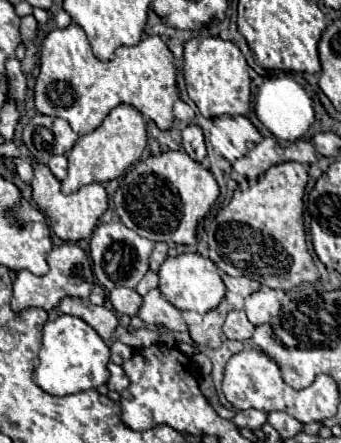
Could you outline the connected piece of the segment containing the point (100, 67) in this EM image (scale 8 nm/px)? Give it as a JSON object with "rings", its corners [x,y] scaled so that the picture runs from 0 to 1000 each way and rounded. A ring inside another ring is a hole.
{"rings":[[[208,52],[191,65],[155,65],[120,102],[120,165],[103,187],[103,242],[126,260],[202,273],[220,300],[279,296],[314,255],[355,237],[390,237],[449,269],[466,291],[507,278],[507,233],[519,223],[513,142],[496,106],[466,84],[419,84],[390,106],[349,106],[326,138],[290,138],[249,84],[249,70]]]}

